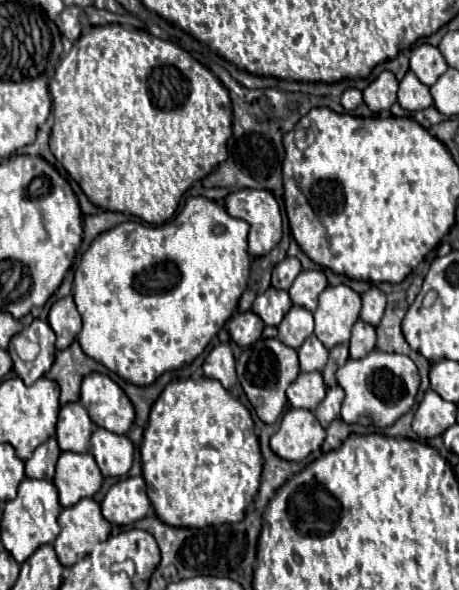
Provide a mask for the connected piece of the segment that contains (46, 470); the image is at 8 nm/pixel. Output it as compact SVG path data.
M49 438L43 442L29 460L25 460L25 476L27 478L41 478L41 480L53 480L55 476L55 464L61 450L57 446L55 438Z

